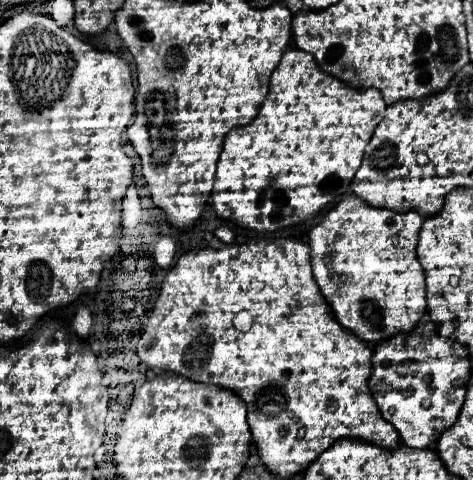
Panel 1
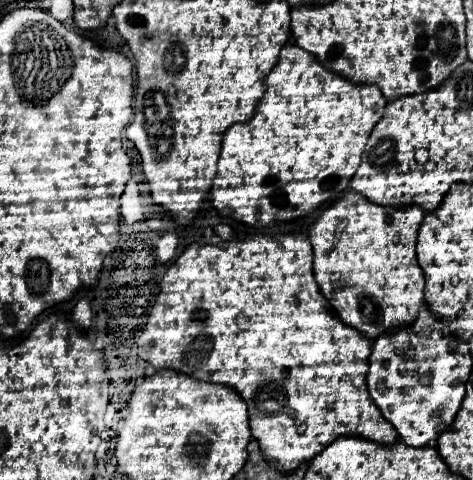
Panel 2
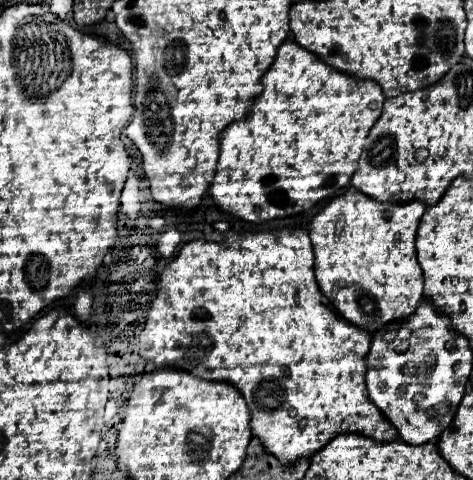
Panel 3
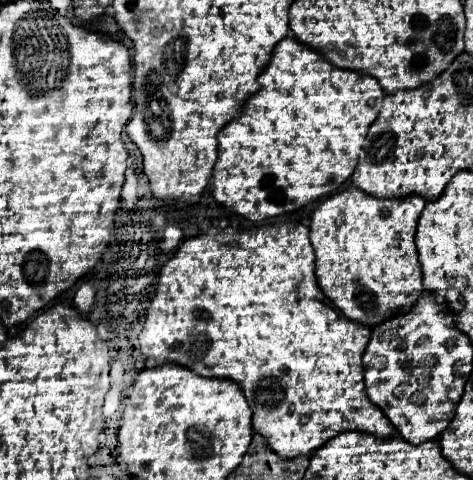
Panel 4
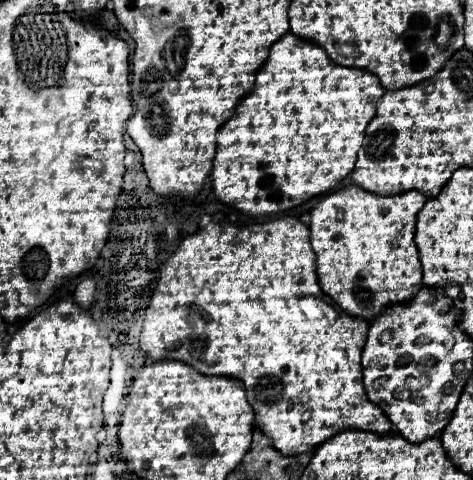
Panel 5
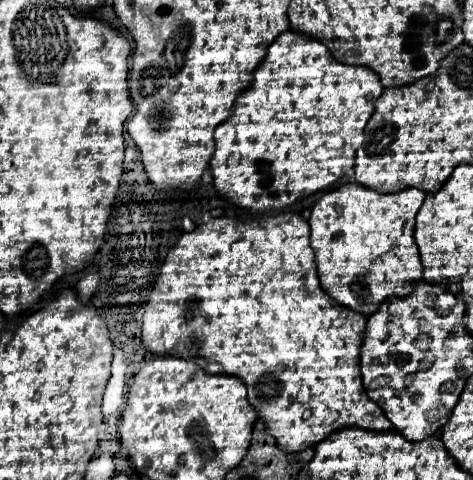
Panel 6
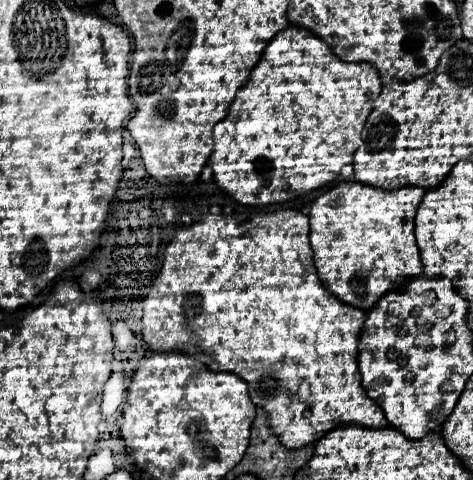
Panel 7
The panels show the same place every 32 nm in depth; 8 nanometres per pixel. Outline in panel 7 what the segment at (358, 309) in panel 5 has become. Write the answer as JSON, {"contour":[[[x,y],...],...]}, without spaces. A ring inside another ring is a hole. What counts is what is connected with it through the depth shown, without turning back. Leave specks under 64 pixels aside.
{"contour":[[[340,182],[326,190],[310,208],[310,246],[320,282],[340,302],[370,312],[376,302],[422,274],[420,250],[414,238],[414,216],[424,188],[368,188],[360,182]]]}

